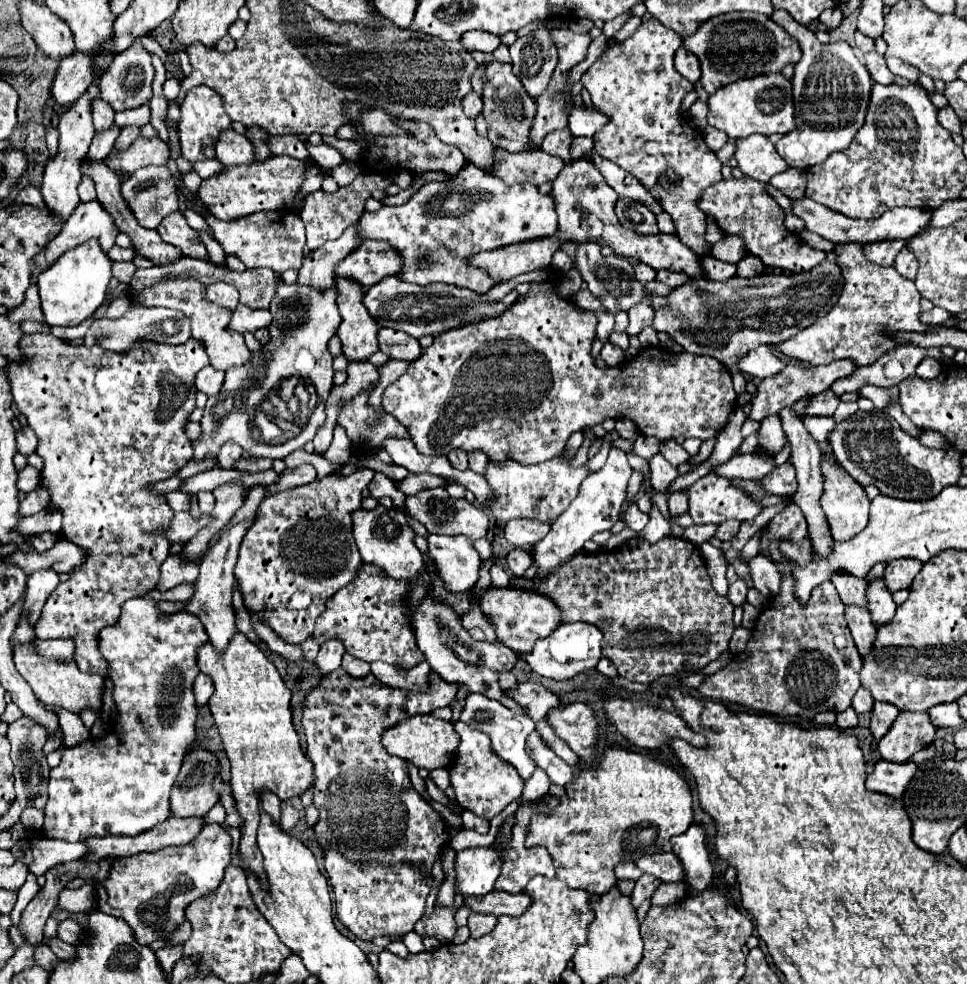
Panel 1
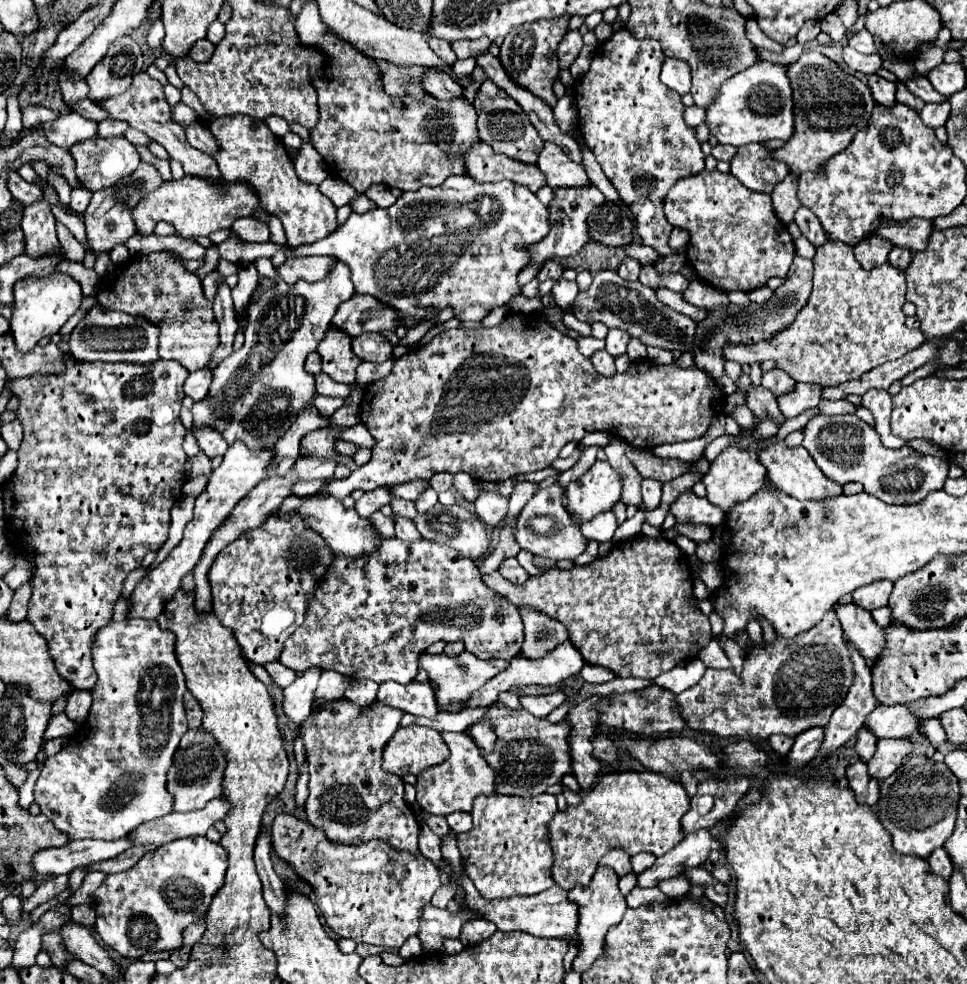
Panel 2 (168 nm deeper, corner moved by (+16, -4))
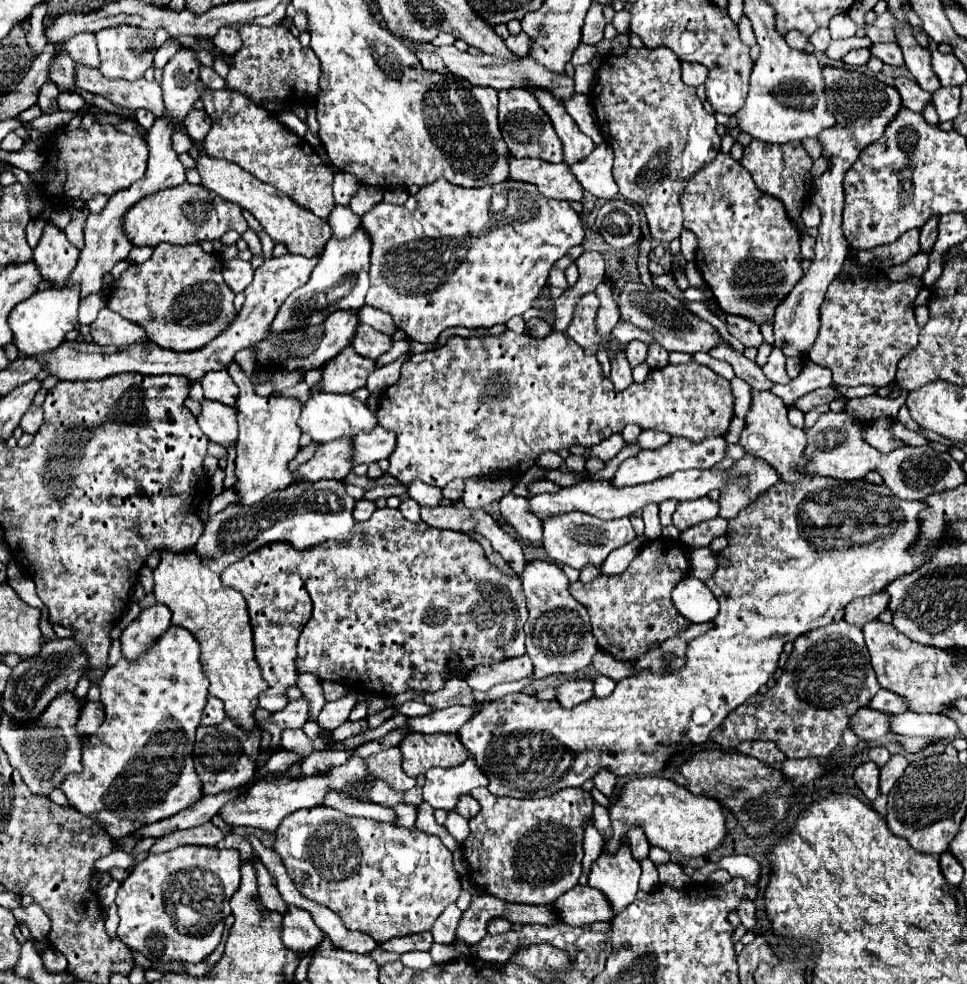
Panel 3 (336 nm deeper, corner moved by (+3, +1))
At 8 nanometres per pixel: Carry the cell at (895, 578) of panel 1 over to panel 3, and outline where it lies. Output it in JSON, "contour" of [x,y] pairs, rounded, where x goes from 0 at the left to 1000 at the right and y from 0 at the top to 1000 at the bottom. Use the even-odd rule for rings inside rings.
{"contour":[[[907,601],[907,605],[897,605],[895,609],[882,609],[874,617],[874,631],[882,633],[886,637],[892,637],[897,631],[903,631],[913,623],[919,615],[919,603]]]}

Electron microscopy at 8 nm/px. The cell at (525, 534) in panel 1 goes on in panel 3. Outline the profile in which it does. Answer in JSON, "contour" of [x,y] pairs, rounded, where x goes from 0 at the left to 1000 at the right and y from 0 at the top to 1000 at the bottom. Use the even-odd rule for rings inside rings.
{"contour":[[[590,519],[588,523],[572,523],[572,527],[564,527],[562,532],[562,556],[566,564],[576,572],[590,574],[595,578],[601,578],[607,572],[622,574],[634,558],[648,554],[657,546],[659,542],[655,540],[650,525],[624,529],[601,519]]]}

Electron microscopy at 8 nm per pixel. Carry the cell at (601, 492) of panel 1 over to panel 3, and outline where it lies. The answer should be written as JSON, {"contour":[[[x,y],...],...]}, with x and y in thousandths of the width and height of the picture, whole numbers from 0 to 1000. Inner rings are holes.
{"contour":[[[694,444],[694,448],[681,456],[675,458],[663,458],[659,464],[650,464],[646,466],[638,481],[634,483],[634,487],[630,489],[634,495],[648,495],[648,493],[661,493],[661,491],[669,491],[688,483],[694,483],[698,479],[710,479],[710,477],[733,477],[737,475],[741,468],[746,468],[750,464],[750,446],[748,444],[733,444],[725,450],[715,450],[713,446],[706,444]]]}

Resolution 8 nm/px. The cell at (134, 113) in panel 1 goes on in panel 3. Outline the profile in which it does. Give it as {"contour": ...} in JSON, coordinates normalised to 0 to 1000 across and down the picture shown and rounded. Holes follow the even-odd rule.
{"contour":[[[63,50],[57,62],[53,64],[51,78],[63,92],[78,90],[78,66],[75,66],[75,60],[71,60],[71,54],[67,50]]]}

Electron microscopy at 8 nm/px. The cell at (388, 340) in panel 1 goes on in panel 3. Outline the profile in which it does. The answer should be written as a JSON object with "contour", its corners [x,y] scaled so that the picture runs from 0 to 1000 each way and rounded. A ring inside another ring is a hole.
{"contour":[[[373,330],[369,334],[363,351],[371,361],[392,365],[396,359],[400,359],[404,355],[406,345],[402,340],[398,340],[398,338],[394,338],[394,336],[388,336],[382,330]]]}

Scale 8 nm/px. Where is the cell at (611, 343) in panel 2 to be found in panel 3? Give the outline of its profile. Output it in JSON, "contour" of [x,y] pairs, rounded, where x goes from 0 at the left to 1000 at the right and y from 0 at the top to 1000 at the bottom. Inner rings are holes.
{"contour":[[[655,345],[655,347],[650,347],[648,353],[646,353],[646,361],[648,361],[653,373],[657,373],[657,371],[661,371],[661,369],[667,367],[667,363],[669,363],[669,351],[667,351],[665,347]]]}

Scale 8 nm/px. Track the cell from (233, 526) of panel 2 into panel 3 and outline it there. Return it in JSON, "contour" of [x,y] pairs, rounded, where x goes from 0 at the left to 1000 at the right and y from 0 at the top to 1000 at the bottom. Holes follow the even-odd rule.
{"contour":[[[363,444],[361,446],[349,446],[334,450],[326,464],[322,464],[317,471],[309,473],[309,477],[303,479],[303,493],[311,493],[313,489],[326,491],[330,487],[355,487],[363,479]]]}

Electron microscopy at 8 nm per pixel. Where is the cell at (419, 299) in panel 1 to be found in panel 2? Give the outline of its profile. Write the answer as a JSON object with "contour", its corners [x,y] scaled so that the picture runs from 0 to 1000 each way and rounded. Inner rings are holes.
{"contour":[[[364,301],[347,315],[343,327],[345,333],[354,335],[360,341],[372,341],[374,337],[391,337],[391,335],[410,335],[410,319],[405,313],[397,313],[385,301]]]}

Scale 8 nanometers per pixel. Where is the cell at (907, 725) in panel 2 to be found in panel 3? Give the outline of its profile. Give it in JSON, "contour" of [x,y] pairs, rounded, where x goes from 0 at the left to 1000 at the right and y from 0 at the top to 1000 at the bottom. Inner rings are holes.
{"contour":[[[890,718],[890,723],[882,727],[882,739],[892,753],[907,755],[921,745],[921,727],[915,727],[915,723],[903,723],[901,718]]]}

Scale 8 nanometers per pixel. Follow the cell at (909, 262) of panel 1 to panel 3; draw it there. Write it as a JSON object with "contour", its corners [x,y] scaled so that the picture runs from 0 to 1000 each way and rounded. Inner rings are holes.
{"contour":[[[969,221],[961,223],[961,227],[957,227],[957,231],[952,231],[952,243],[950,243],[952,255],[961,255],[965,251],[967,243],[969,243]]]}

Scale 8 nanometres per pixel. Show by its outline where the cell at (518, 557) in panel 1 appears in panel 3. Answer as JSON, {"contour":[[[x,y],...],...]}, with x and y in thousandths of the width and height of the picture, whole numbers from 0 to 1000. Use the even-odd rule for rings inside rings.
{"contour":[[[557,568],[545,570],[539,590],[547,619],[547,629],[543,633],[545,666],[551,672],[551,686],[547,686],[547,692],[576,684],[595,684],[607,678],[619,658],[615,647],[611,645],[611,631],[607,619],[588,605],[588,588],[580,580],[580,576]]]}

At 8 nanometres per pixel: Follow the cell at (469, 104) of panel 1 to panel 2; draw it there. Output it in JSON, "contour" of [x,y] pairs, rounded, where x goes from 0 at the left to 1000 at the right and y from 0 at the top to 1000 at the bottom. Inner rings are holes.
{"contour":[[[438,73],[436,87],[441,93],[447,93],[447,98],[455,98],[455,102],[478,96],[478,89],[459,73]]]}

